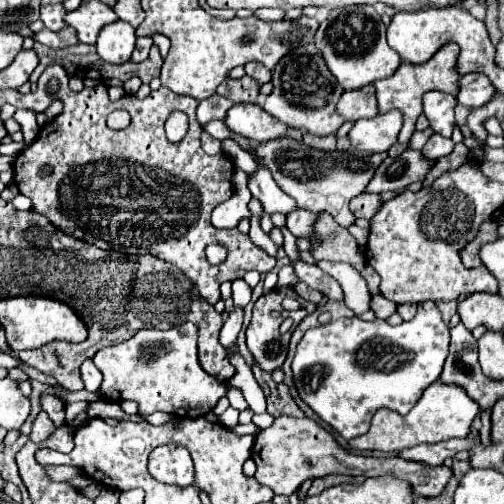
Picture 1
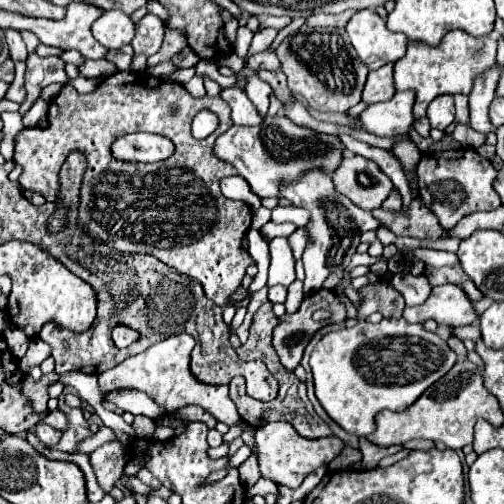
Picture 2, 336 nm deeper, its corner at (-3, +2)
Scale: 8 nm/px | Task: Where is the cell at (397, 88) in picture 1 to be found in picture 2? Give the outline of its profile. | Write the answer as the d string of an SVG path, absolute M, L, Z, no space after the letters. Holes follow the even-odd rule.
M464 30L448 32L438 46L428 46L424 42L410 42L406 54L394 64L394 84L396 90L414 90L414 118L422 118L426 114L428 104L438 94L470 94L474 86L474 78L484 74L496 64L498 50L498 34L488 36L470 36Z

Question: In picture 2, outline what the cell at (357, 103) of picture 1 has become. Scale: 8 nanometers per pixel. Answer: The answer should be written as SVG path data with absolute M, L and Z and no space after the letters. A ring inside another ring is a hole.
M386 64L378 70L372 70L368 74L364 92L362 92L362 100L366 104L374 104L374 102L384 102L388 98L392 98L396 94L394 88L394 64Z

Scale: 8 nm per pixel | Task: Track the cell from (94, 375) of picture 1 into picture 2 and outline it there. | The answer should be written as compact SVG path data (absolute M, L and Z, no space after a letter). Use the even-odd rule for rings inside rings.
M124 390L124 392L110 392L106 396L108 402L116 404L120 410L130 412L134 416L148 416L152 420L160 420L166 410L162 406L158 406L148 394L138 392L138 390Z

